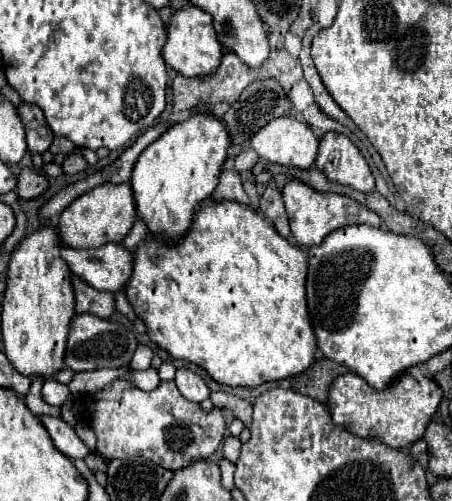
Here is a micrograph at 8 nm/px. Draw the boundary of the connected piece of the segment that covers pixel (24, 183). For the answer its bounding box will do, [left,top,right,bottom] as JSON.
[17,169,49,199]

